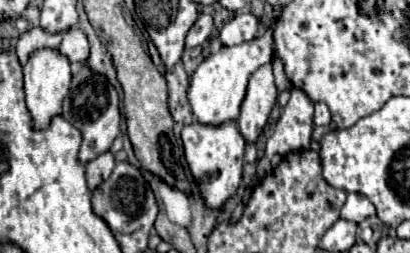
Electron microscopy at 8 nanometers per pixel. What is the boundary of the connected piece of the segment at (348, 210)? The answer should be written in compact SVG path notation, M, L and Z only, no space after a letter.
M355 192L347 196L347 202L341 208L341 218L343 220L349 220L349 222L355 222L355 224L363 222L365 218L369 218L373 214L375 214L373 204L365 196L355 194Z

